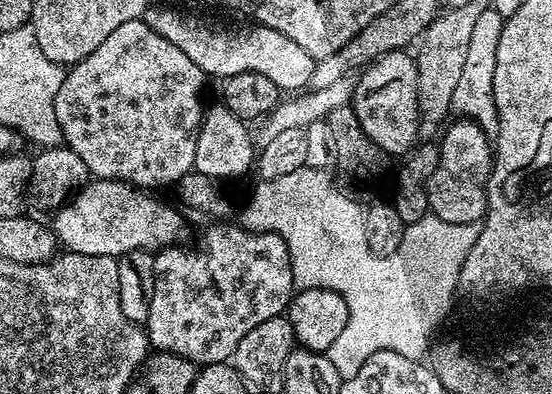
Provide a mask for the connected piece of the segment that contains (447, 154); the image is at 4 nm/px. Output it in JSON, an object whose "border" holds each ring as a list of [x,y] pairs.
{"border":[[[460,117],[455,121],[457,123],[449,122],[443,128],[444,136],[442,131],[438,139],[440,156],[438,167],[434,169],[434,174],[430,176],[428,182],[428,210],[442,221],[450,221],[450,225],[479,224],[488,209],[488,179],[492,176],[494,147],[490,142],[489,134],[483,131],[473,119]]]}

